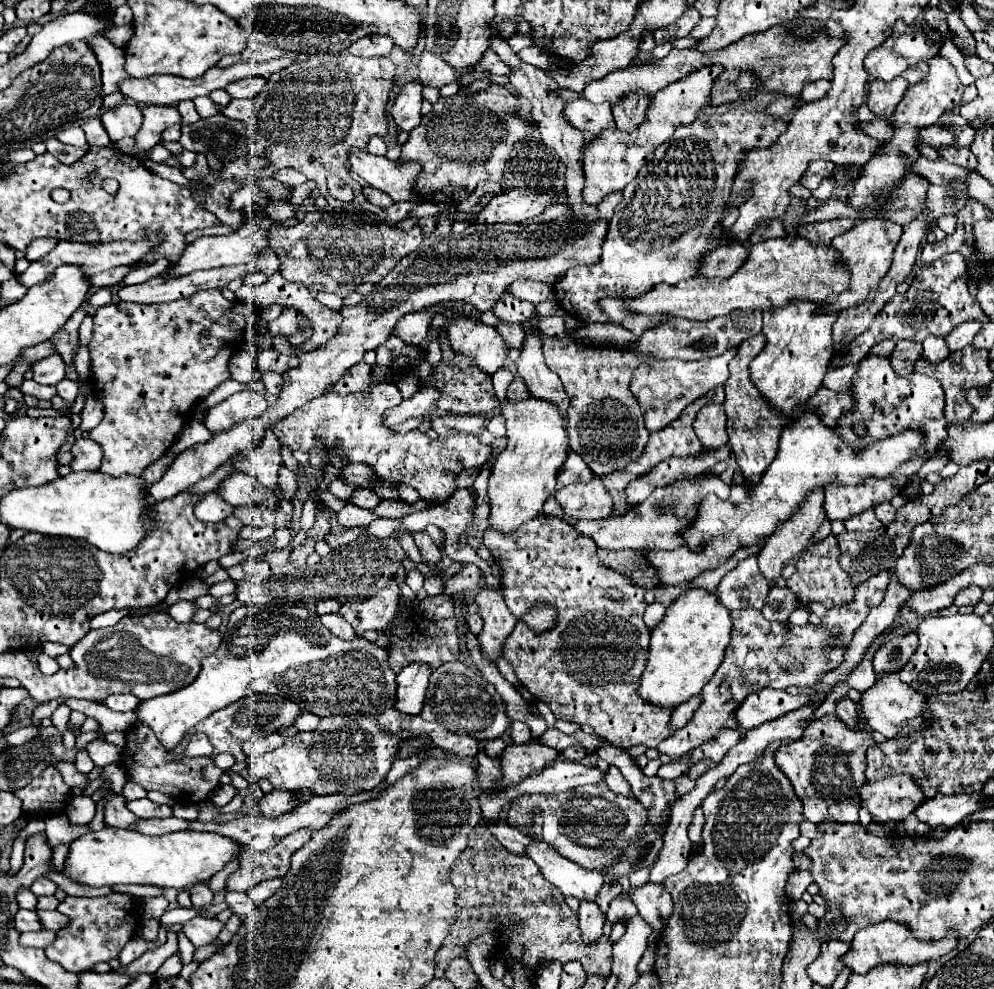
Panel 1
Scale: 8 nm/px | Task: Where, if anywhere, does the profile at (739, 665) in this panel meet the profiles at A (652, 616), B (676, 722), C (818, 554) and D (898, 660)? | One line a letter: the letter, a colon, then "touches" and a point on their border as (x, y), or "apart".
A: apart
B: touches (692, 714)
C: touches (845, 602)
D: apart

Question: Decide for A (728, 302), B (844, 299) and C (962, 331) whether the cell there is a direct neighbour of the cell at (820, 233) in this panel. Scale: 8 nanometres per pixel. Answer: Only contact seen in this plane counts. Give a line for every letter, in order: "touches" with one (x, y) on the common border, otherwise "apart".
A: touches (811, 241)
B: touches (843, 232)
C: apart

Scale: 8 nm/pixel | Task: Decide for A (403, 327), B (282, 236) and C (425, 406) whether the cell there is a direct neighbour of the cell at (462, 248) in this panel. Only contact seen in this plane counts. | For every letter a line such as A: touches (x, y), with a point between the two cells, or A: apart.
A: touches (399, 320)
B: touches (402, 258)
C: apart

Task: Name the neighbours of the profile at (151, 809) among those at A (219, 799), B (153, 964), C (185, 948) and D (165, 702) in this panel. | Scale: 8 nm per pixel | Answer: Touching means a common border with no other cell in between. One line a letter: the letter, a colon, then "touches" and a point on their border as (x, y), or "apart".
A: apart
B: apart
C: apart
D: apart

